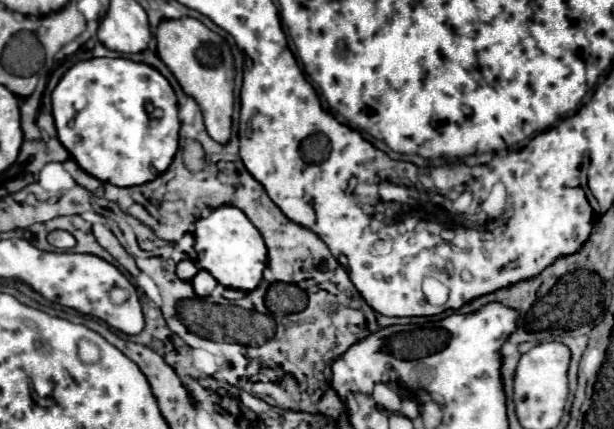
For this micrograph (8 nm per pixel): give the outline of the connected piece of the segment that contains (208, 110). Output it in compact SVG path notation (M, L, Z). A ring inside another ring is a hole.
M193 17L163 19L155 33L157 53L161 61L171 69L179 85L187 95L191 95L203 113L207 133L217 143L227 143L231 135L231 115L233 115L233 55L225 39L201 21Z

